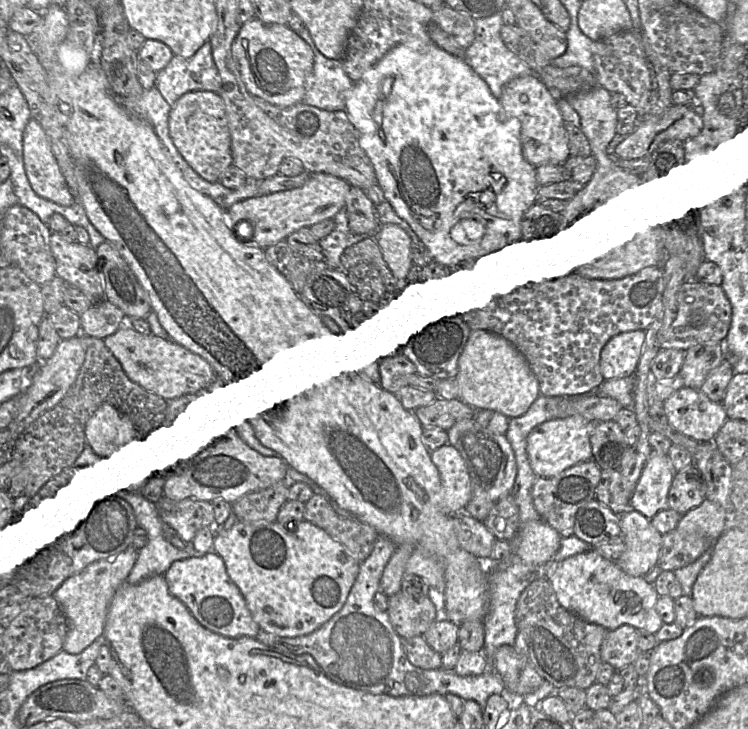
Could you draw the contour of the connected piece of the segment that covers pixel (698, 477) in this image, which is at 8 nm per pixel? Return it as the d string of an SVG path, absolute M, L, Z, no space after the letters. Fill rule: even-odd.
M691 464L675 472L668 494L668 507L683 515L706 499L707 485L702 473Z

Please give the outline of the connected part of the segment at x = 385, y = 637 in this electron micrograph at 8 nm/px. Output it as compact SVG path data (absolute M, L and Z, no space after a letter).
M380 534L378 535L378 538L374 543L374 546L373 546L373 549L372 549L370 555L362 563L360 563L358 575L355 579L354 584L351 587L351 590L348 594L348 597L347 597L343 607L336 614L334 614L326 623L324 623L322 626L320 626L314 632L312 632L308 635L288 638L288 637L279 637L279 636L267 633L264 630L260 629L256 635L256 639L258 641L260 641L260 643L263 643L264 645L266 645L272 649L276 649L279 652L280 651L289 651L290 653L292 653L294 655L303 655L303 654L311 655L314 658L314 660L316 661L316 663L319 665L319 667L323 670L323 672L331 680L333 680L334 682L336 682L340 685L355 688L355 689L358 689L358 690L361 690L364 692L368 692L371 694L387 694L387 695L393 696L393 697L409 697L409 696L422 697L422 696L427 696L427 695L431 695L431 694L435 694L435 693L440 694L440 695L446 695L446 694L450 693L450 694L455 694L455 695L461 697L464 701L474 700L475 702L477 702L479 704L482 711L484 711L486 702L487 702L487 699L489 696L491 696L493 694L506 694L504 682L503 682L501 675L493 668L488 667L488 661L487 661L487 670L483 674L476 675L476 676L459 676L455 673L454 670L448 671L448 670L443 669L442 667L440 667L438 669L422 669L422 668L416 667L416 666L412 665L409 662L409 660L407 659L407 656L406 656L403 646L402 646L401 637L398 636L398 634L395 632L395 630L390 622L387 611L378 611L375 608L374 603L373 603L373 597L379 589L380 579L383 574L383 570L384 570L385 566L387 565L391 555L394 552L395 546L396 545L386 536L383 536Z

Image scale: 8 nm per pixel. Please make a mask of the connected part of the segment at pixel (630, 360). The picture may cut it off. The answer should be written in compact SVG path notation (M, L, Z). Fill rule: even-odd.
M645 330L624 331L613 335L600 354L600 371L604 379L623 378L634 374L645 339Z

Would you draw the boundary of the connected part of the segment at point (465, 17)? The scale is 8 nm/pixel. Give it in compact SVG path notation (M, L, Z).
M442 5L434 10L432 21L448 34L460 47L467 49L475 38L475 24L467 13Z

